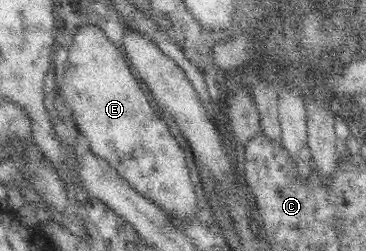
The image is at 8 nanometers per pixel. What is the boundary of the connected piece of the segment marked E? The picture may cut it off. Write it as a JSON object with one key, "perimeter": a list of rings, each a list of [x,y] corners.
{"perimeter":[[[85,24],[83,28],[76,29],[71,42],[68,43],[68,59],[64,70],[63,81],[60,87],[57,87],[60,88],[59,103],[63,111],[71,113],[76,128],[87,138],[92,153],[106,160],[108,165],[131,185],[131,188],[147,200],[158,204],[174,220],[179,217],[195,216],[197,198],[189,179],[183,149],[171,134],[166,121],[160,117],[149,93],[132,70],[124,53],[109,40],[102,28]]]}

